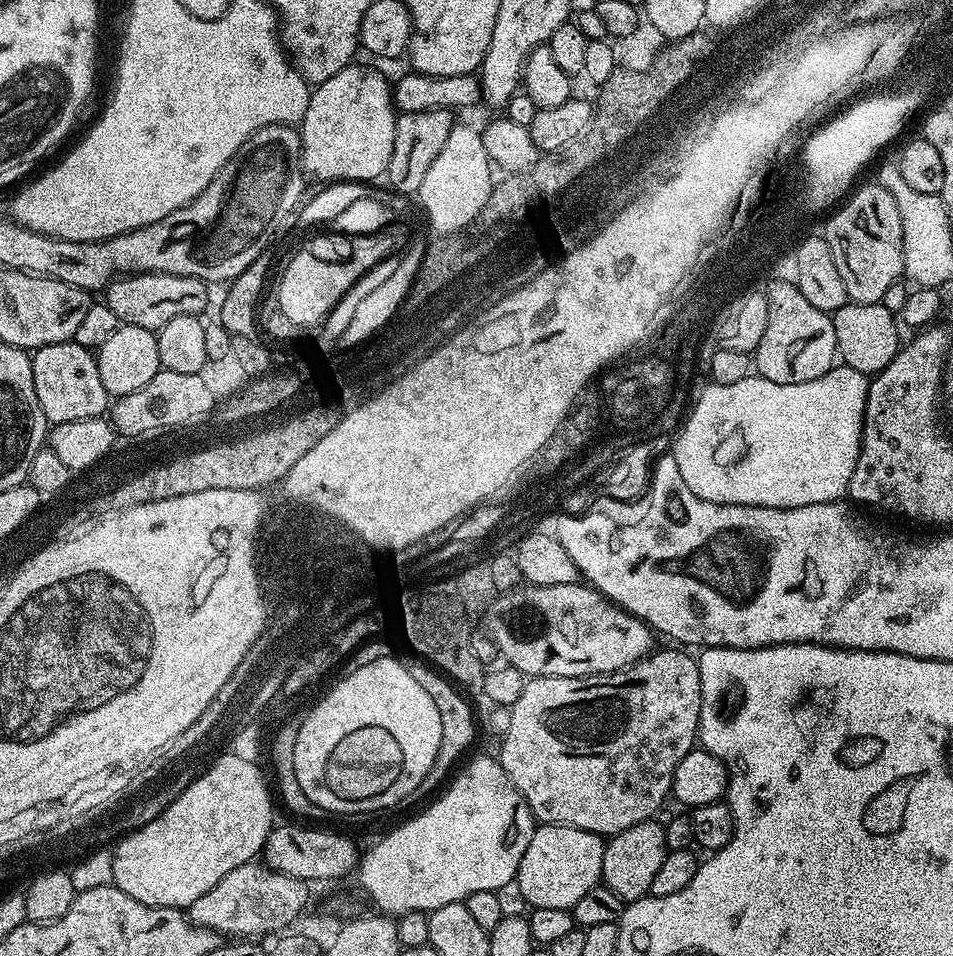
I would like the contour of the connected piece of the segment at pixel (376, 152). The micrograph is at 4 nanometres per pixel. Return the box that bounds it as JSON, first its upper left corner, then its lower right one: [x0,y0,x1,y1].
[300,62,398,182]

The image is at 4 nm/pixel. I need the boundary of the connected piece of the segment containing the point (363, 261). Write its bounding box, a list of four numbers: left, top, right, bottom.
[275,232,393,323]

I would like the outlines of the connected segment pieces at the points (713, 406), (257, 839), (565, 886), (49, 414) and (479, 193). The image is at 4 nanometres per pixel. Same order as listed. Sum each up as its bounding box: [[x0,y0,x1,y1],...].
[[674,366,869,508],[115,758,274,910],[516,824,605,909],[31,340,110,425],[418,126,494,234]]

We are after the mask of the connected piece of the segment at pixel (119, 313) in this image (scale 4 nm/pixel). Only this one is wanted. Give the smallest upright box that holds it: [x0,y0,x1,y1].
[106,272,209,332]

